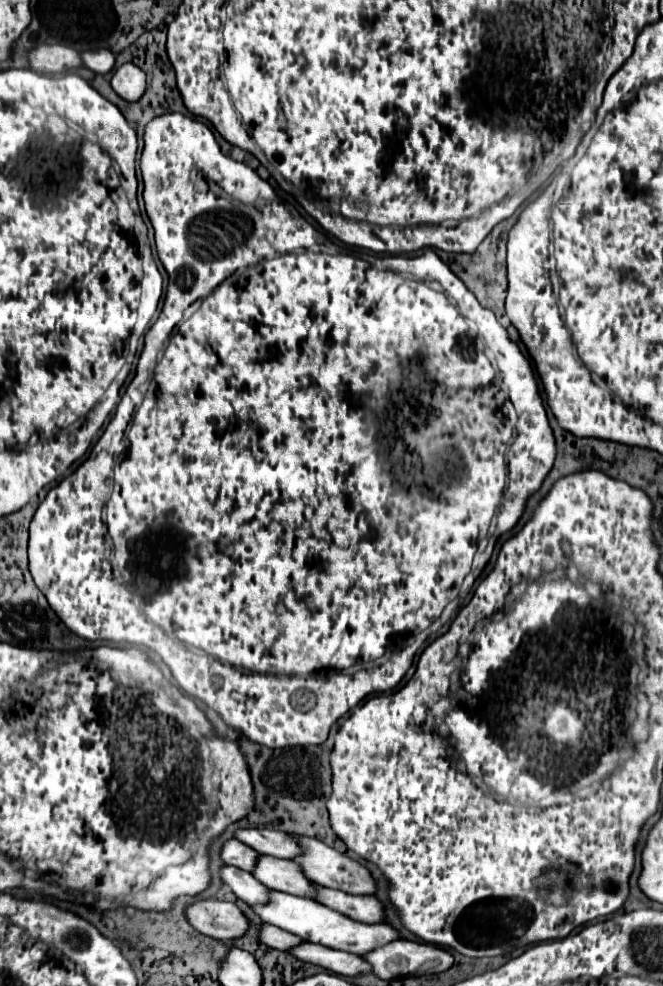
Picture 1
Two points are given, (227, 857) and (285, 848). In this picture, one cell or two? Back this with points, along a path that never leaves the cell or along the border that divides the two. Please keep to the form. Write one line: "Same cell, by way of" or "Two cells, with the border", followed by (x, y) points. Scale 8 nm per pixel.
Two cells, with the border (233, 837), (236, 840), (239, 840), (240, 842), (243, 842), (244, 844), (251, 846), (256, 852), (259, 852), (259, 854)

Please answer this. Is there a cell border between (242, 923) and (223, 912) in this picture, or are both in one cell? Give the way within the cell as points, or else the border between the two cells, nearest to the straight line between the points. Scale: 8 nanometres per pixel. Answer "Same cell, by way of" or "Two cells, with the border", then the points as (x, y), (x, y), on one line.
Same cell, by way of (232, 920)

